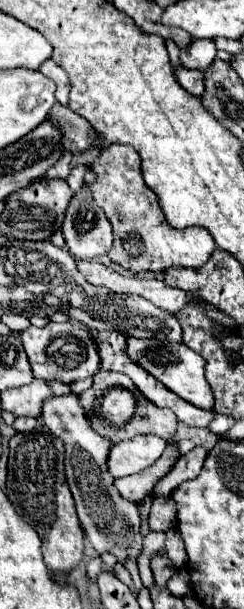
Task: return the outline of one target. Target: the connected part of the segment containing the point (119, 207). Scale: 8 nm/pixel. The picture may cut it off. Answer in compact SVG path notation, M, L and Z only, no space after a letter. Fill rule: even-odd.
M111 144L103 148L101 156L91 164L97 180L87 184L93 200L103 208L113 224L113 248L109 258L131 272L163 272L169 266L203 266L215 250L213 236L199 226L177 230L165 220L159 200L151 188L139 178L139 154L133 146Z

